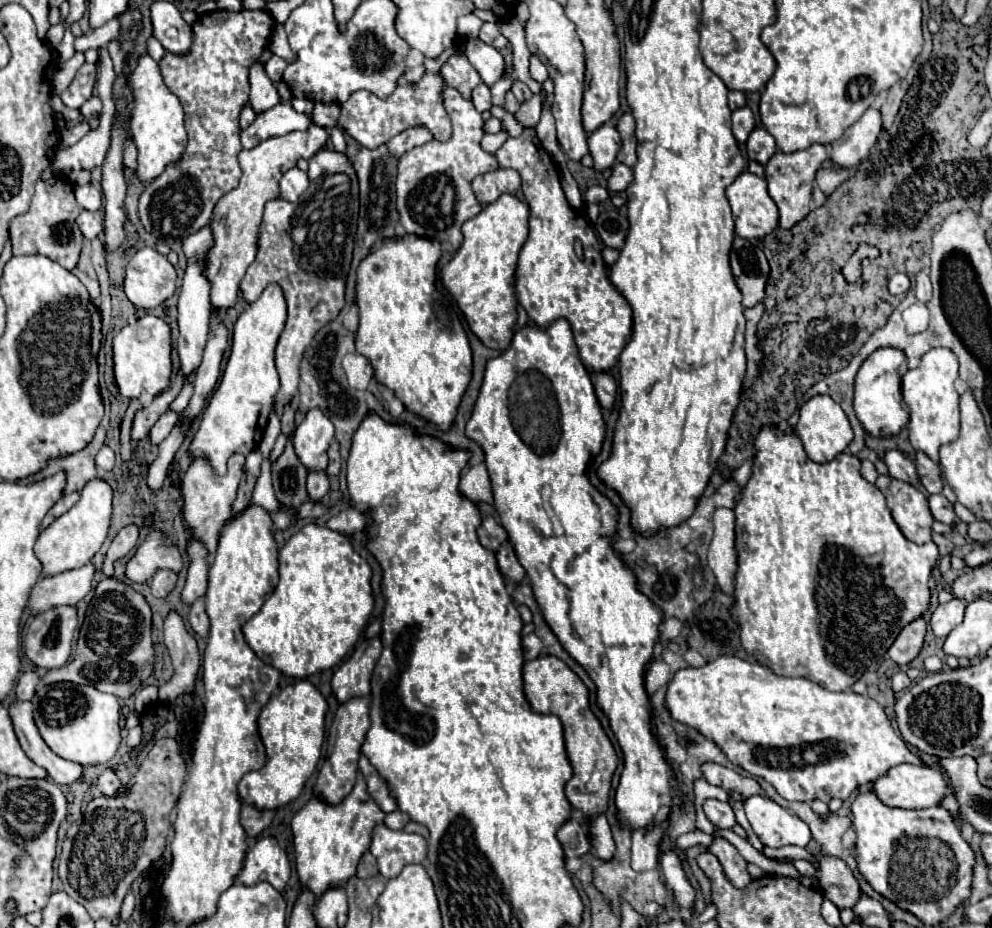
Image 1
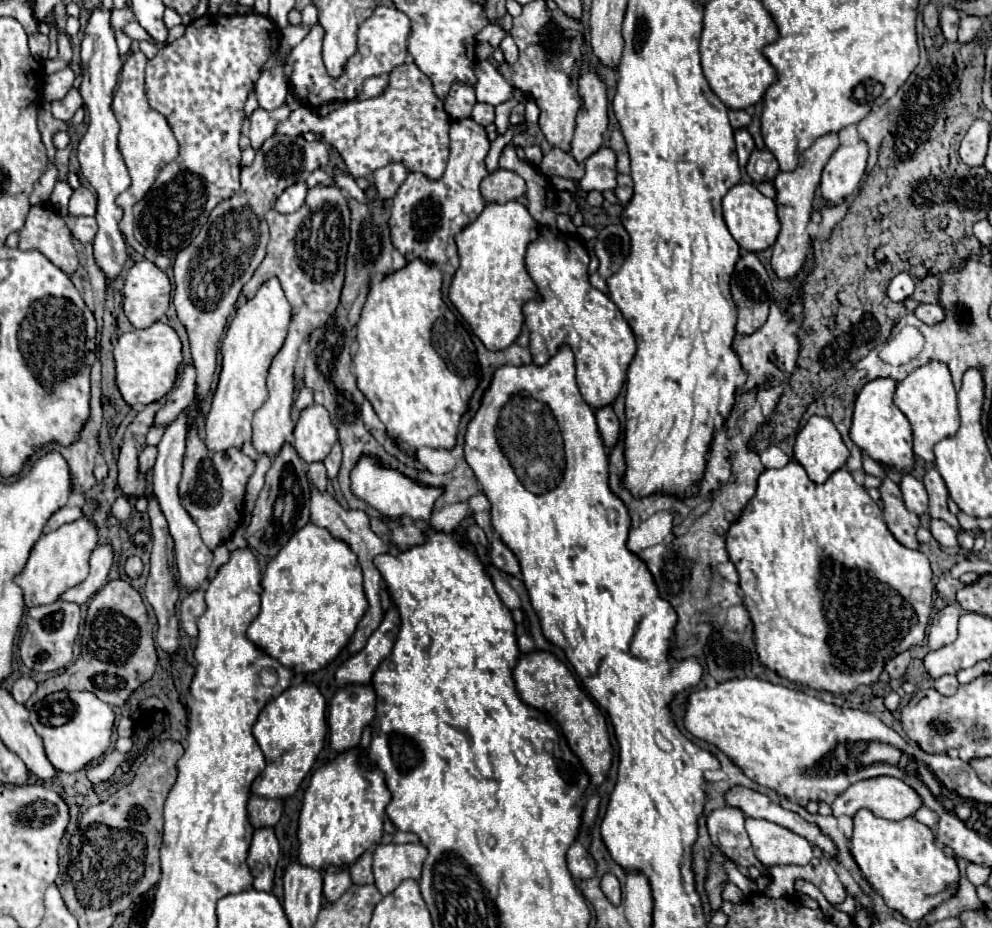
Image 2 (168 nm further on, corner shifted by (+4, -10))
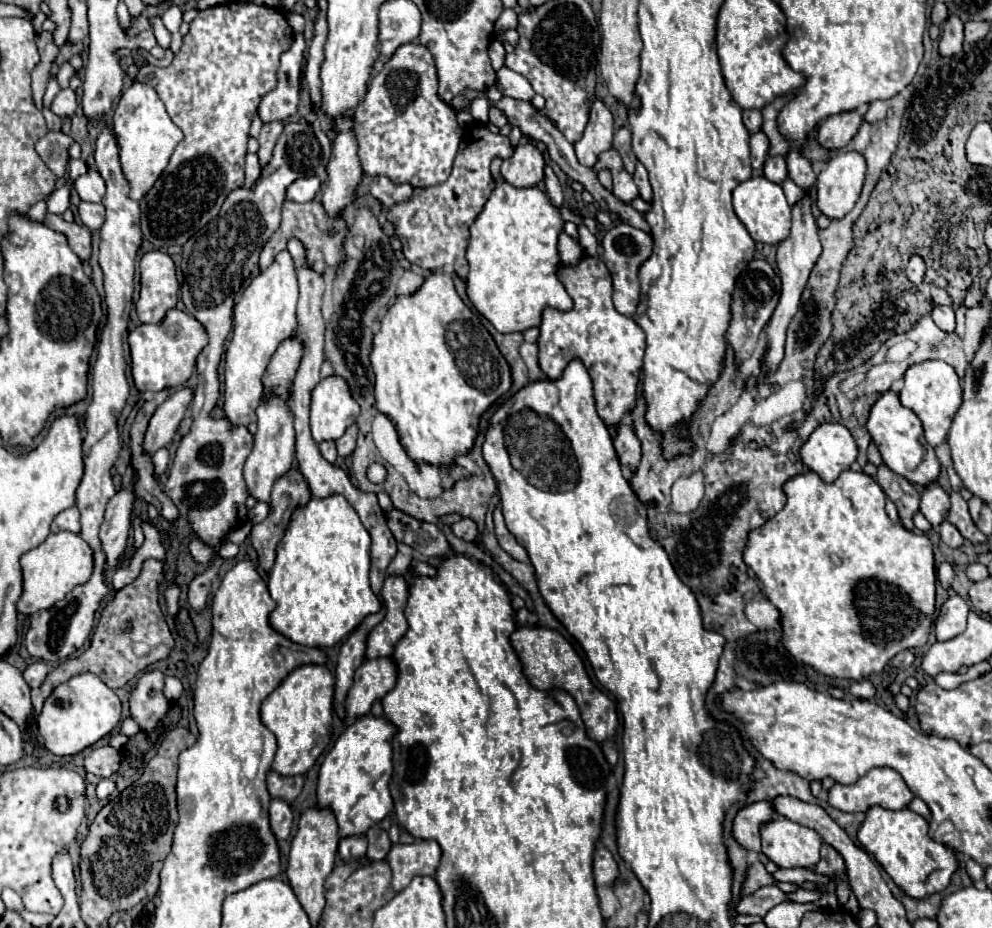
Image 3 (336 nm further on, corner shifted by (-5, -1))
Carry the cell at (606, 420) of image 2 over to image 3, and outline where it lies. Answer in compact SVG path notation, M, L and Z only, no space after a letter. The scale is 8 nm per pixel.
M619 422L615 426L613 444L615 444L615 450L617 450L621 464L627 464L631 470L635 470L641 460L641 444L639 444L633 428L627 426L625 422Z

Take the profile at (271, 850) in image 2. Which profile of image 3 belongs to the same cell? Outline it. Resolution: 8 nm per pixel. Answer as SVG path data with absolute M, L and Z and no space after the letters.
M271 800L269 822L271 822L271 830L273 830L275 838L287 840L291 834L291 822L293 822L293 814L291 814L289 804L283 800Z

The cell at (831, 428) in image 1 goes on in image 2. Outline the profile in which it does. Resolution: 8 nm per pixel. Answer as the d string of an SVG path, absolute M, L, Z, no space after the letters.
M810 417L796 435L794 459L806 469L814 483L824 483L834 471L842 469L848 455L840 433L826 417Z

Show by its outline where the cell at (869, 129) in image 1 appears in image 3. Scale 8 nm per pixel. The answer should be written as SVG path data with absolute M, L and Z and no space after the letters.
M839 150L825 162L817 176L817 206L829 218L841 218L853 210L863 182L865 156L855 150Z

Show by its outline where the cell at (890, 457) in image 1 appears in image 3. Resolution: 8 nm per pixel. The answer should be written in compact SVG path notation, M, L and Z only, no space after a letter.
M929 482L921 492L921 512L923 516L937 528L945 518L949 510L949 494L937 484Z

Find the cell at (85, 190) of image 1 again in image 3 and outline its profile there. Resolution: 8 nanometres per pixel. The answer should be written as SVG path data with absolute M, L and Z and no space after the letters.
M89 168L87 174L77 178L75 190L77 190L79 198L85 202L101 202L105 196L105 182L97 170Z

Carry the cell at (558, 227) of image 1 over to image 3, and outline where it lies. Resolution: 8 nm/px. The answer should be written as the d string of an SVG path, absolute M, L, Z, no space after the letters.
M583 254L579 264L561 266L557 272L565 290L573 298L573 308L561 312L557 308L545 308L541 318L539 336L539 366L547 378L555 380L561 376L569 360L579 358L591 380L597 400L597 412L607 426L619 424L625 412L635 406L635 394L645 352L645 332L633 318L619 314L613 306L611 274L599 256Z

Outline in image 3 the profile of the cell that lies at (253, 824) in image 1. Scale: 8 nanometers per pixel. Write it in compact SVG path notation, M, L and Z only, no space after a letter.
M275 772L267 774L267 790L271 798L281 798L285 802L293 802L303 788L303 776L279 776Z

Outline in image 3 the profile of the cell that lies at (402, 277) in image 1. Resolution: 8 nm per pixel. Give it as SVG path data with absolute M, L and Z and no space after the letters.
M443 270L431 272L413 294L393 300L381 318L379 332L373 336L369 358L375 374L377 408L393 422L401 446L415 464L447 466L455 456L467 454L477 436L481 414L511 386L509 366L497 344L479 316L475 316L455 292L451 274Z

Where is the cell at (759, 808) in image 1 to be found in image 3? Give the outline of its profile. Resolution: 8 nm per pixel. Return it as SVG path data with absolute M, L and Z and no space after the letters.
M773 816L761 826L763 854L779 868L813 868L819 862L821 836L783 816Z

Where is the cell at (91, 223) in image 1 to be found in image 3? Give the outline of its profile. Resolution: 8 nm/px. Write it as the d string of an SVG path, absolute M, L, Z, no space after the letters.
M81 202L79 204L79 218L89 230L99 230L101 224L105 222L105 206L103 204Z

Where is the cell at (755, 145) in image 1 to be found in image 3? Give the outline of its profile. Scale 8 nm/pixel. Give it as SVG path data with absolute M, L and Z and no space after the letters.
M767 156L765 166L763 166L763 174L765 178L769 178L771 182L781 182L787 178L787 164L783 156Z

